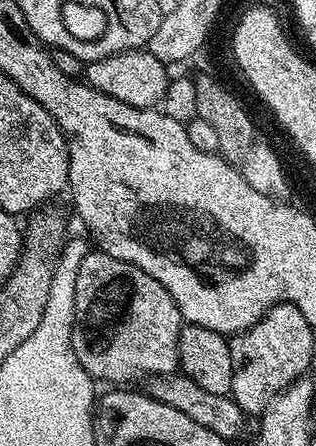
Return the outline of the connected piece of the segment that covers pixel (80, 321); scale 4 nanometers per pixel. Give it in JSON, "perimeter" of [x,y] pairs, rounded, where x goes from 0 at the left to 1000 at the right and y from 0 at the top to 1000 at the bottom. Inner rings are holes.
{"perimeter":[[[275,563],[247,585],[228,785],[301,857],[399,865],[408,852],[563,834],[563,769],[582,720],[544,659],[456,605],[354,578],[329,563]]]}

